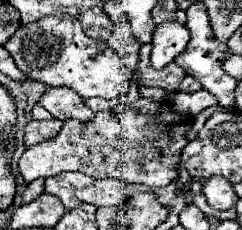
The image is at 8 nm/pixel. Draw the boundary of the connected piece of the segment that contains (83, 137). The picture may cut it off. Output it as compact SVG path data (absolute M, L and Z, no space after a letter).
M139 98L105 112L97 112L91 122L67 120L55 140L27 148L19 160L19 172L29 184L37 178L57 176L67 170L87 174L91 178L117 178L145 188L167 186L177 178L177 158L185 148L185 132L189 122L171 112L169 104Z

